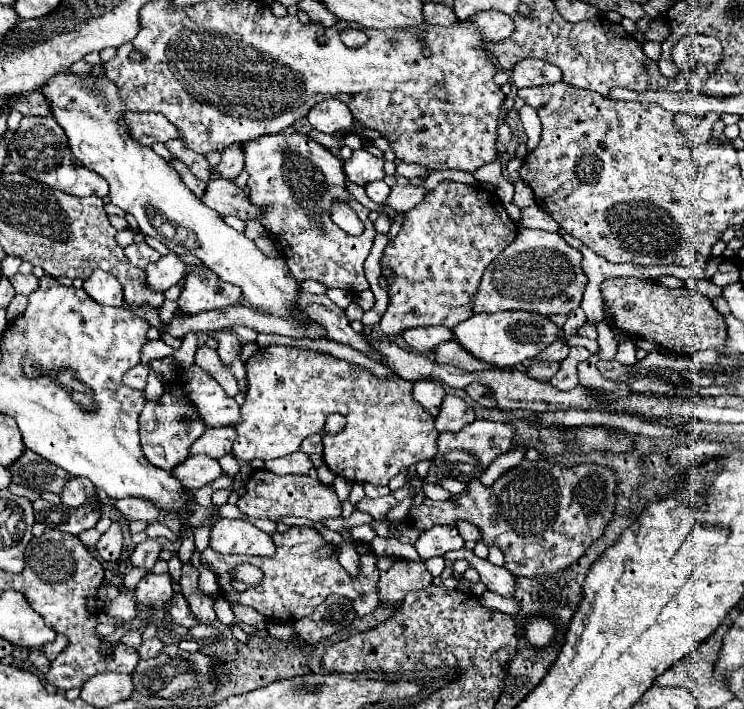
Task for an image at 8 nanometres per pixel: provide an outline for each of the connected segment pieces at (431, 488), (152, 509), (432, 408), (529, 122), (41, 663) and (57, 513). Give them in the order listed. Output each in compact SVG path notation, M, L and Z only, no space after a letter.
M425 480L425 496L431 498L431 500L447 500L447 498L451 498L451 494L445 488L441 488L439 484L427 482L427 480Z
M123 498L115 502L115 508L127 522L135 520L157 520L159 518L159 508L151 502L145 502L141 498Z
M419 380L413 384L413 398L431 414L437 416L441 402L443 402L445 390L441 384L431 382L431 380Z
M523 106L521 108L521 122L523 122L523 128L525 128L525 134L527 134L527 147L530 152L539 144L541 138L541 122L536 110L533 110L533 106Z
M31 650L29 652L29 662L39 670L39 672L47 672L49 670L49 660L47 660L47 656L43 654L43 650Z
M41 498L33 502L33 512L35 512L35 520L41 522L45 528L63 530L75 536L79 536L83 530L93 528L101 518L101 512L89 506L69 508L69 506L45 502Z

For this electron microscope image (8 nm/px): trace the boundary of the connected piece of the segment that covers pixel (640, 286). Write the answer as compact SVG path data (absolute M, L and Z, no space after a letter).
M617 276L617 278L611 278L611 280L603 280L601 294L603 294L603 300L605 300L607 308L611 310L613 328L617 328L619 332L623 332L629 338L651 338L659 344L659 348L669 350L669 352L679 354L679 356L697 354L697 352L707 350L707 348L717 350L717 348L723 348L727 344L727 326L725 326L723 316L713 308L711 300L705 294L701 294L697 290L691 290L687 286L671 290L671 288L661 286L659 282L653 282L653 280Z

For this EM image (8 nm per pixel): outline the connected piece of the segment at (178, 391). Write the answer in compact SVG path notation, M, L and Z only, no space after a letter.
M181 380L173 384L163 384L163 396L159 400L147 400L145 408L139 414L139 432L141 432L141 448L145 458L167 472L173 470L179 462L183 462L189 454L189 446L207 430L205 422L199 418L195 406L187 398Z

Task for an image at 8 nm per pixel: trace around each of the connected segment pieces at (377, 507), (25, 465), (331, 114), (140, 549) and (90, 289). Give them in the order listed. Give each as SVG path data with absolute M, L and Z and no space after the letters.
M389 494L389 496L383 496L383 498L375 498L375 500L371 500L371 498L363 498L361 502L357 502L355 508L357 508L359 512L369 514L369 516L375 518L375 520L387 522L387 514L389 514L389 510L393 510L397 504L399 504L399 502Z
M25 450L21 458L17 458L17 462L11 464L9 468L11 472L11 482L31 488L35 492L55 492L61 494L63 484L69 480L69 474L65 470L61 470L59 466L47 462L45 458L39 458L39 454Z
M323 100L319 106L313 106L307 114L309 124L325 134L335 134L337 130L353 130L353 114L347 110L347 104L339 100Z
M149 538L149 540L141 542L139 546L135 546L135 550L131 552L131 564L133 564L135 568L143 568L143 570L151 572L151 570L153 570L153 564L157 562L161 550L163 550L163 548L161 548L155 540Z
M95 270L91 274L91 278L87 278L83 282L83 290L93 300L97 300L99 304L105 304L105 306L123 306L123 302L125 302L121 282L113 274L107 274L105 270Z

